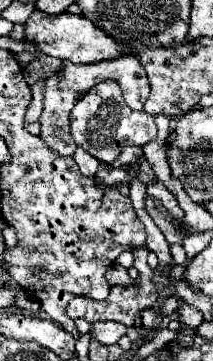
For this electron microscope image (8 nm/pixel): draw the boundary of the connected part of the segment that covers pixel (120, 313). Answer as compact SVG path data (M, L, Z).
M139 248L135 250L135 268L139 270L139 278L135 284L129 284L129 286L113 286L109 296L105 300L89 300L87 296L75 296L69 306L67 306L67 314L71 318L85 318L89 324L95 324L95 322L121 322L125 324L127 328L135 326L135 320L139 318L139 314L143 310L147 310L149 306L155 304L157 296L159 296L159 290L157 290L157 284L153 282L153 270L149 268L147 264L147 248Z

